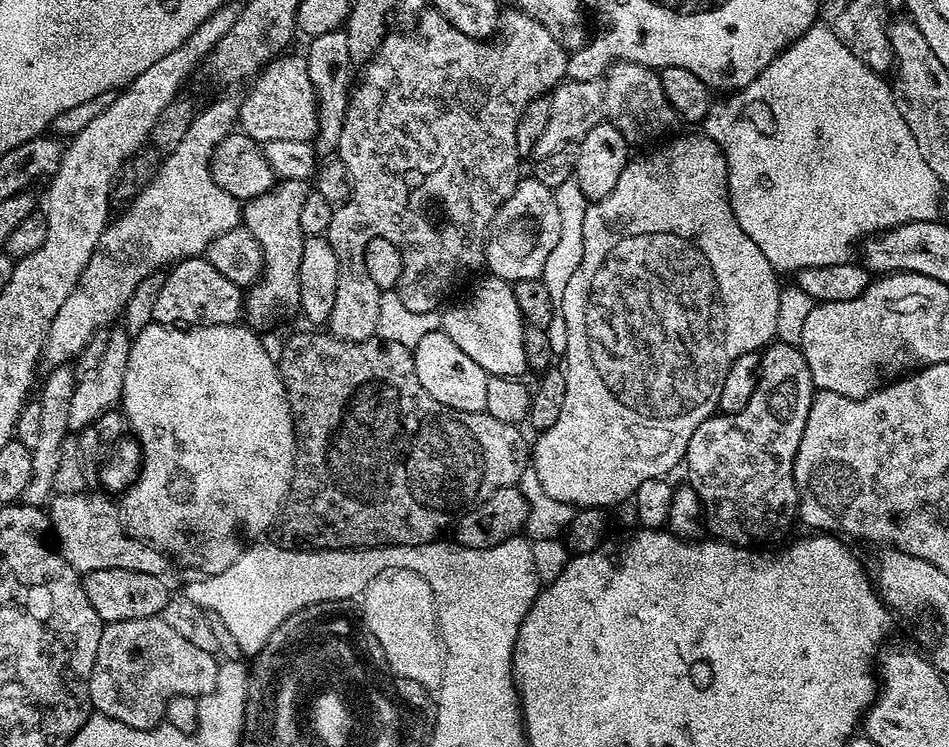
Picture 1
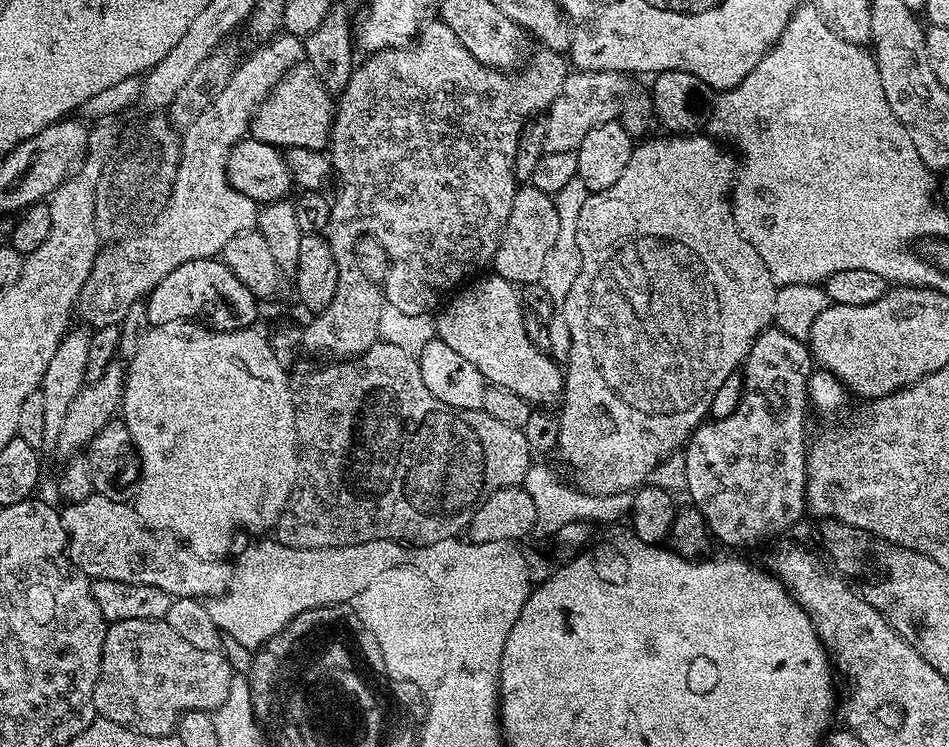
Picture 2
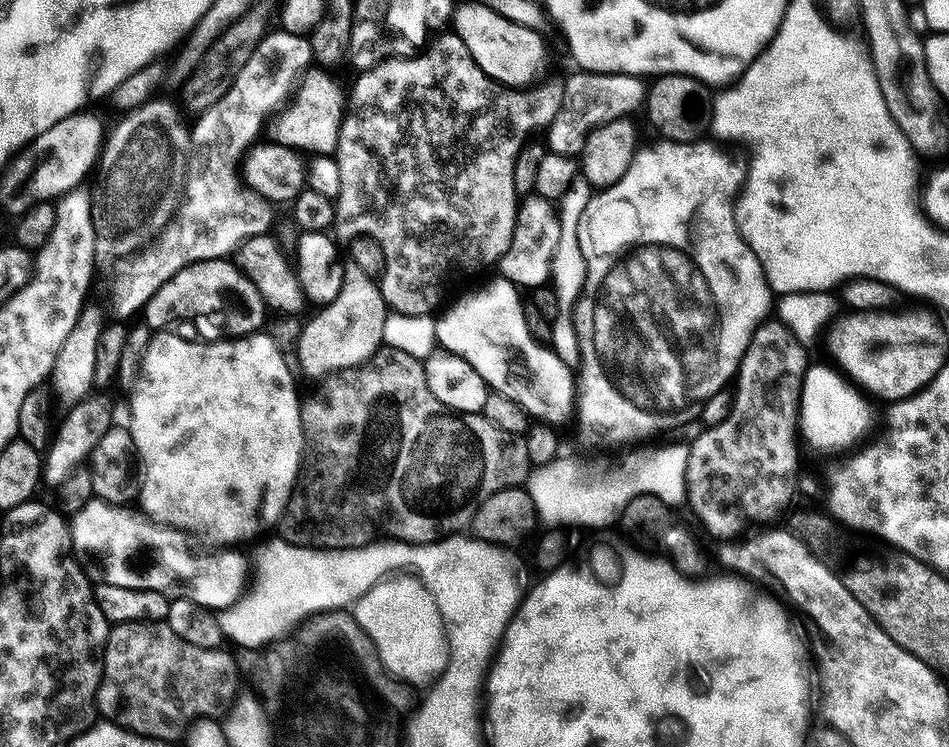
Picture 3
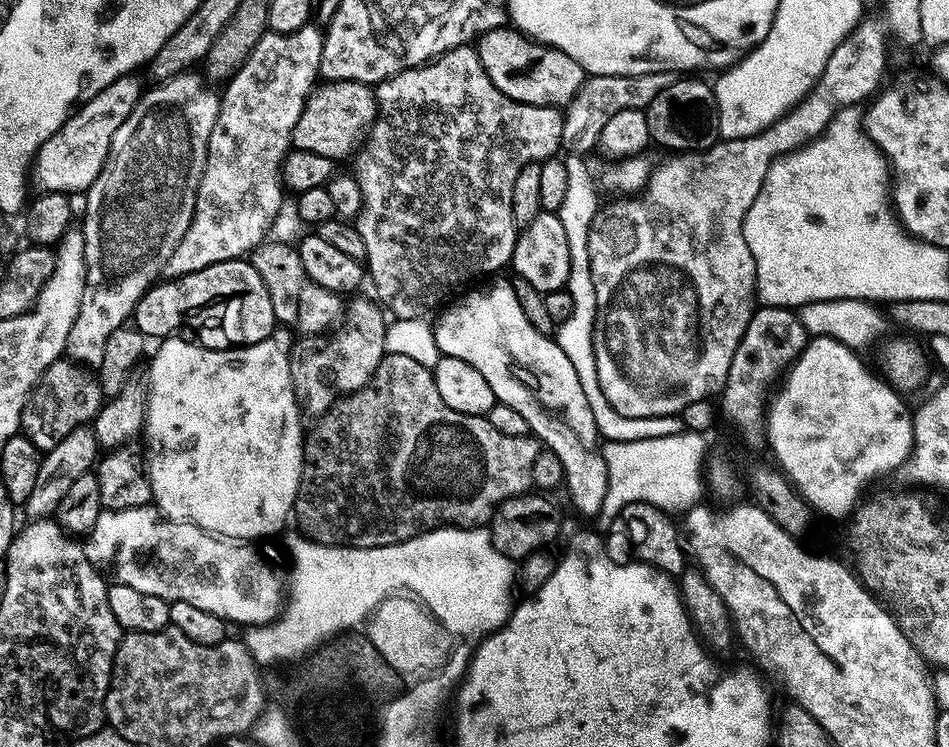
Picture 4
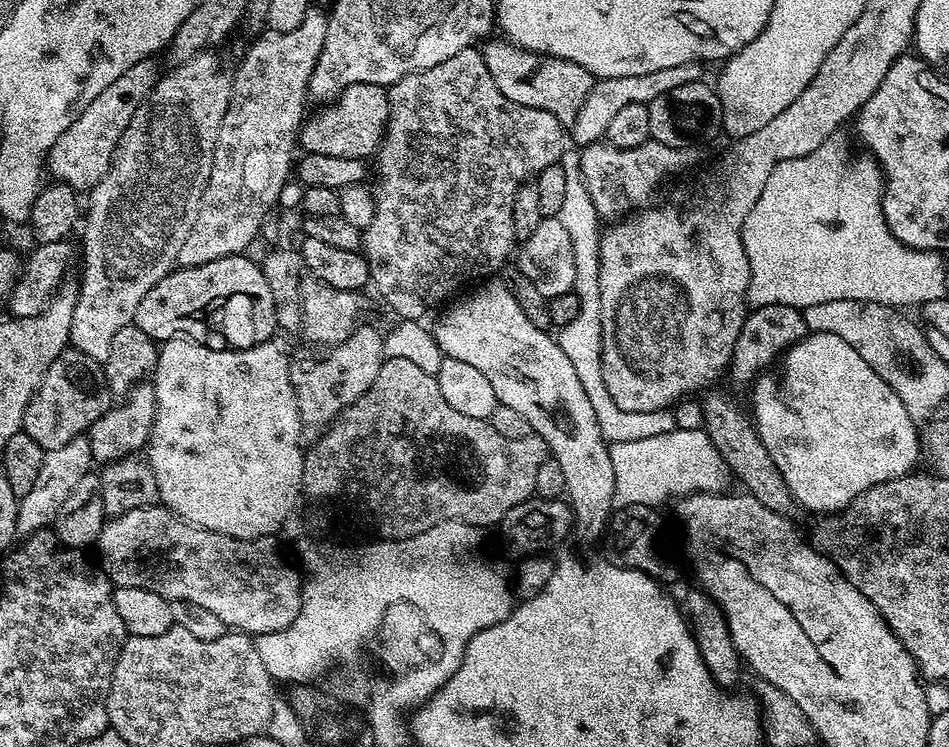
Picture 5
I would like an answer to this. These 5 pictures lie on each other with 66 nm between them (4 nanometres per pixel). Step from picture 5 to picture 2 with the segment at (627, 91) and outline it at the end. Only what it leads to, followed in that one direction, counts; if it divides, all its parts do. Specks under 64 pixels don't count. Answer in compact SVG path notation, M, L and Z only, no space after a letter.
M569 71L566 82L562 82L562 94L548 108L546 119L545 152L575 152L582 138L594 126L602 126L606 122L616 120L621 115L622 97L625 77L619 72L581 72Z

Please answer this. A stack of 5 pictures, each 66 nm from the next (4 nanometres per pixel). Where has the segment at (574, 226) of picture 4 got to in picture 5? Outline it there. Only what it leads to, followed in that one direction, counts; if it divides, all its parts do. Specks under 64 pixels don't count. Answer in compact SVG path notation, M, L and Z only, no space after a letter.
M572 166L566 171L566 198L560 211L562 226L566 226L566 234L570 234L570 242L574 246L574 278L575 293L578 298L578 318L570 322L570 326L559 329L558 341L562 354L570 358L575 373L582 384L582 390L590 398L591 409L601 427L601 434L611 443L629 442L646 438L650 433L647 412L627 412L610 398L610 390L606 390L606 382L602 378L602 362L600 361L600 233L602 222L590 202L590 194L586 194L586 186L580 177L579 167Z

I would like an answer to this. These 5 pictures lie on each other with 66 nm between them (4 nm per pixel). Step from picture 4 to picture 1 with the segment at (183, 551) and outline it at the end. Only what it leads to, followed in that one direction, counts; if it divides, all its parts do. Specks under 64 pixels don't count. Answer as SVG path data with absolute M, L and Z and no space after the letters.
M92 490L65 496L53 495L50 501L50 528L54 533L54 540L56 536L55 543L64 561L81 574L121 568L163 577L168 564L170 565L169 557L136 539L128 531L121 509L117 505L115 508L107 495L99 495L95 496Z

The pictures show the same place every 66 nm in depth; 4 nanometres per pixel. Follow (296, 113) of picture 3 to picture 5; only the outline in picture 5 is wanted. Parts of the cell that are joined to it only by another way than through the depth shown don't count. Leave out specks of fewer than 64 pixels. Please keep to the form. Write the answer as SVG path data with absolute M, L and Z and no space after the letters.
M352 84L300 125L298 144L305 153L330 154L334 158L372 158L388 125L388 96L379 84Z

